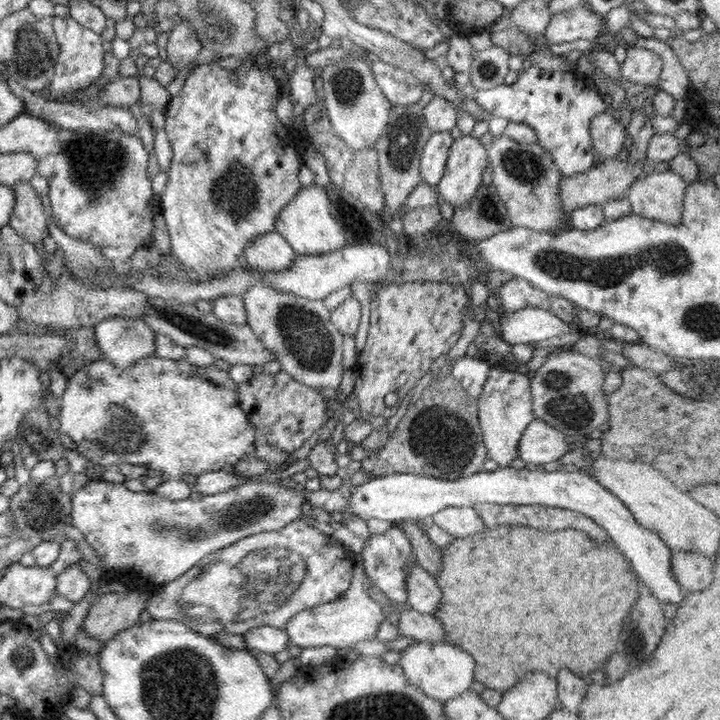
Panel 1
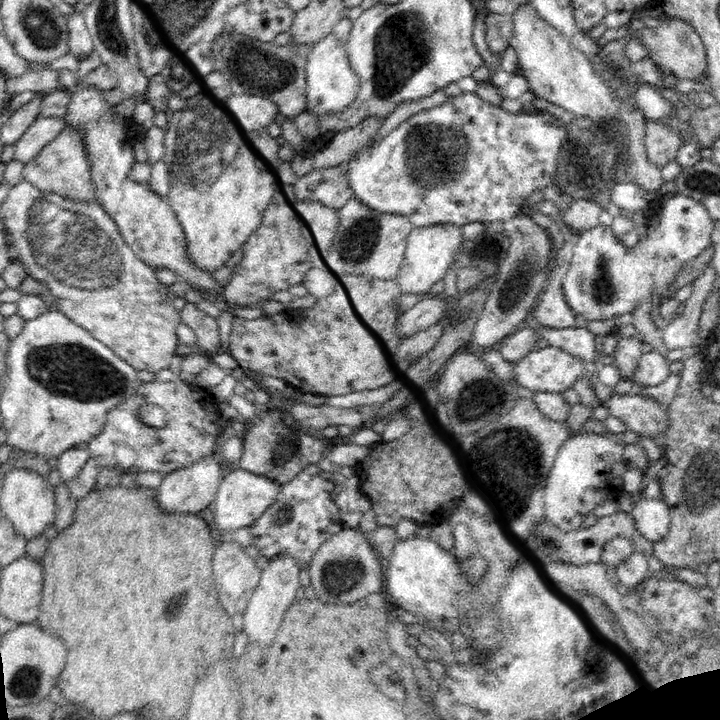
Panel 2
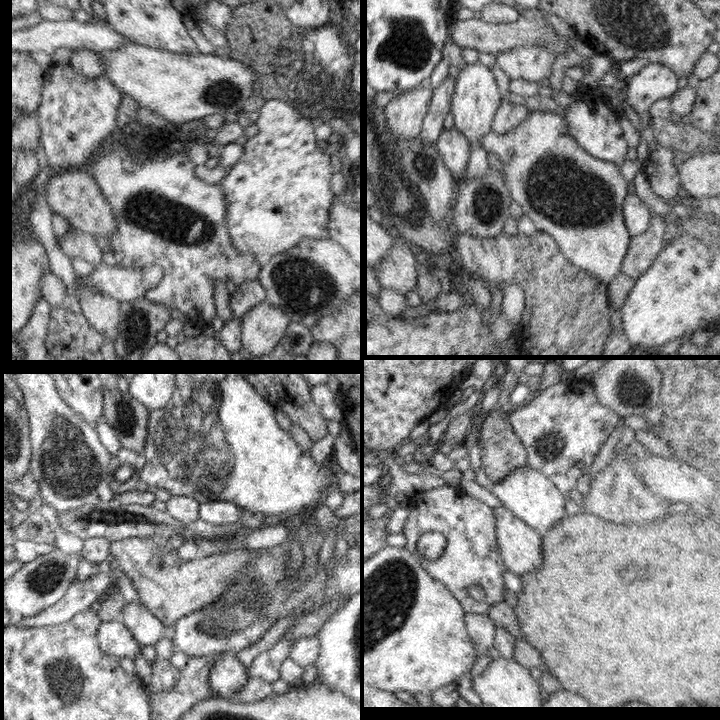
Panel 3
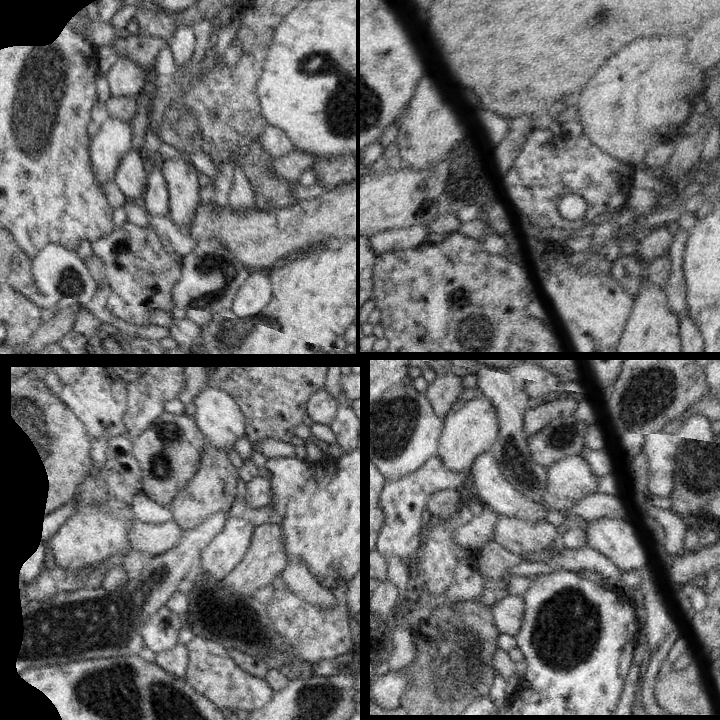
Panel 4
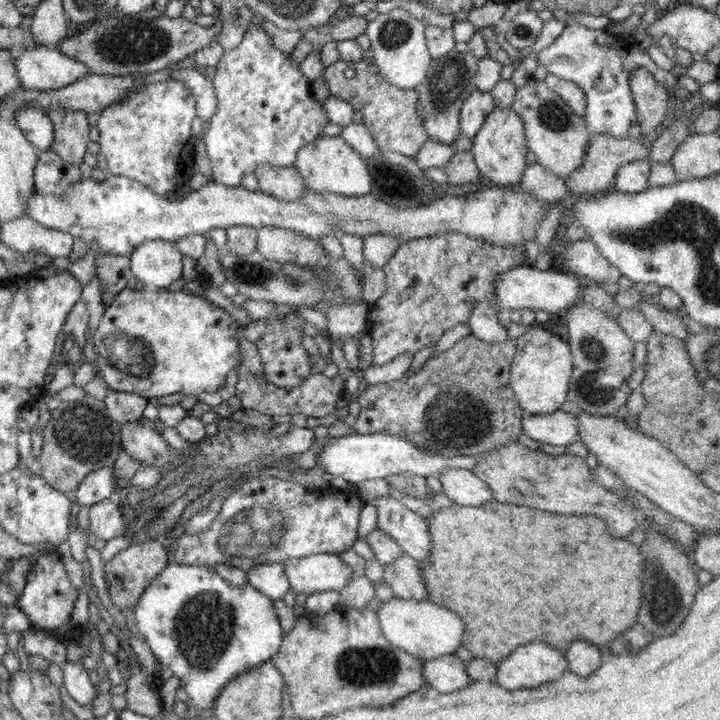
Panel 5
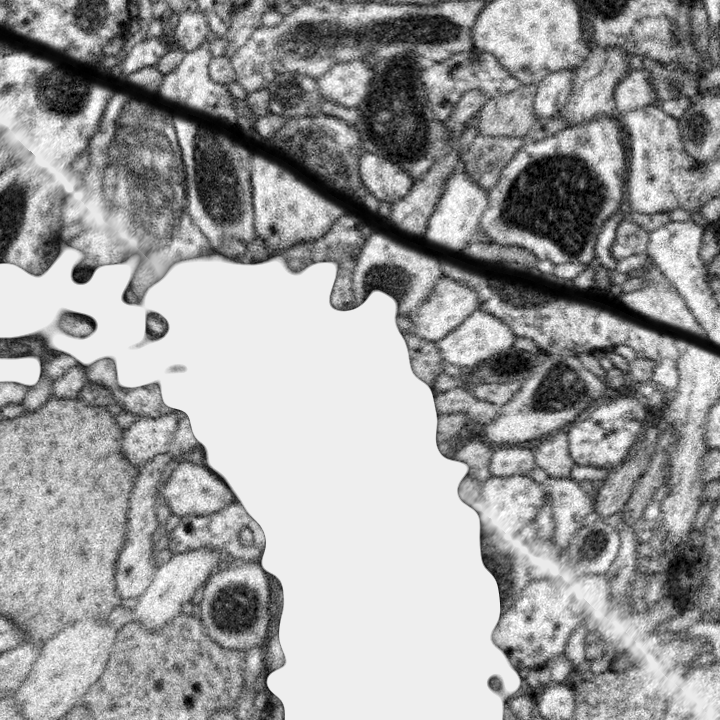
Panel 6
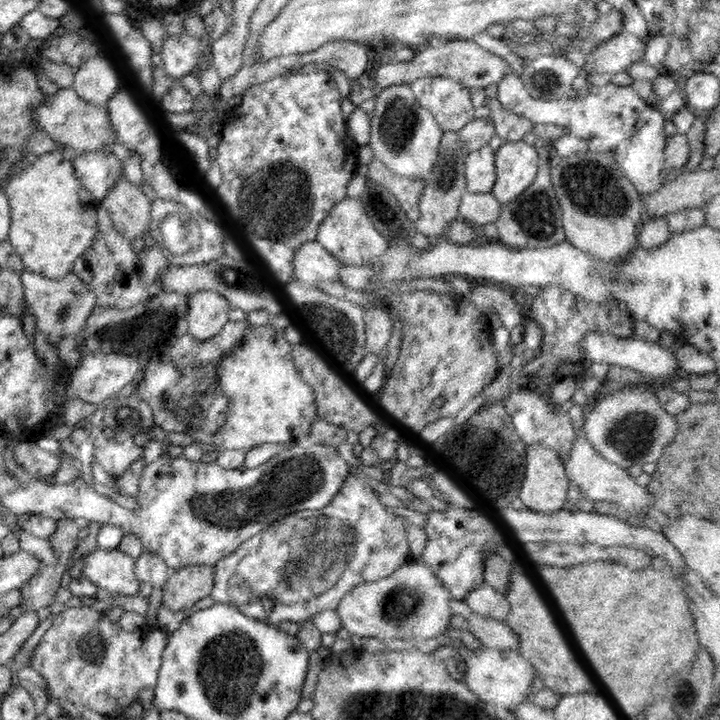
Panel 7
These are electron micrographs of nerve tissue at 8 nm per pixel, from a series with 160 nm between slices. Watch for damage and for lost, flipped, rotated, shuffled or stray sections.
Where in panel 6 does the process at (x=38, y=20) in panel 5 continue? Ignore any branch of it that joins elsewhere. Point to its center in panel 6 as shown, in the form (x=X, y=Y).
(x=635, y=90)

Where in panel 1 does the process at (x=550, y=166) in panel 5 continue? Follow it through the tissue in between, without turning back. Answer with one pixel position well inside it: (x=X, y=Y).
(x=526, y=176)

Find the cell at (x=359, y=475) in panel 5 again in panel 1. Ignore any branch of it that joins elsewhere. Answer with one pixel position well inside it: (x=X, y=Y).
(x=411, y=497)

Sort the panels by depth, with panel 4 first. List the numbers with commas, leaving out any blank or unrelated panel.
4, 3, 2, 6, 7, 1, 5

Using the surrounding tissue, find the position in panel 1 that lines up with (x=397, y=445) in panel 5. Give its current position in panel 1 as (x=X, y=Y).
(x=381, y=487)

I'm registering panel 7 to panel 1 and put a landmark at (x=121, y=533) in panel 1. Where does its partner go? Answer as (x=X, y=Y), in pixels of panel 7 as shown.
(x=182, y=508)

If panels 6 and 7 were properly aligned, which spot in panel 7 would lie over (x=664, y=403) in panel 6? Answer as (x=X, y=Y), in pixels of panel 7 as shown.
(x=399, y=46)

